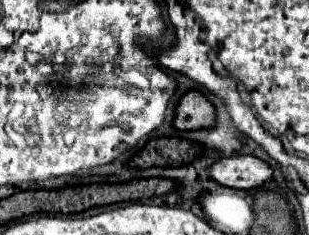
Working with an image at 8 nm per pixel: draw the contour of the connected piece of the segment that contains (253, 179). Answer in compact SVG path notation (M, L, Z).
M231 156L221 158L211 166L211 178L223 186L237 190L251 190L271 180L271 168L267 162L255 156Z

